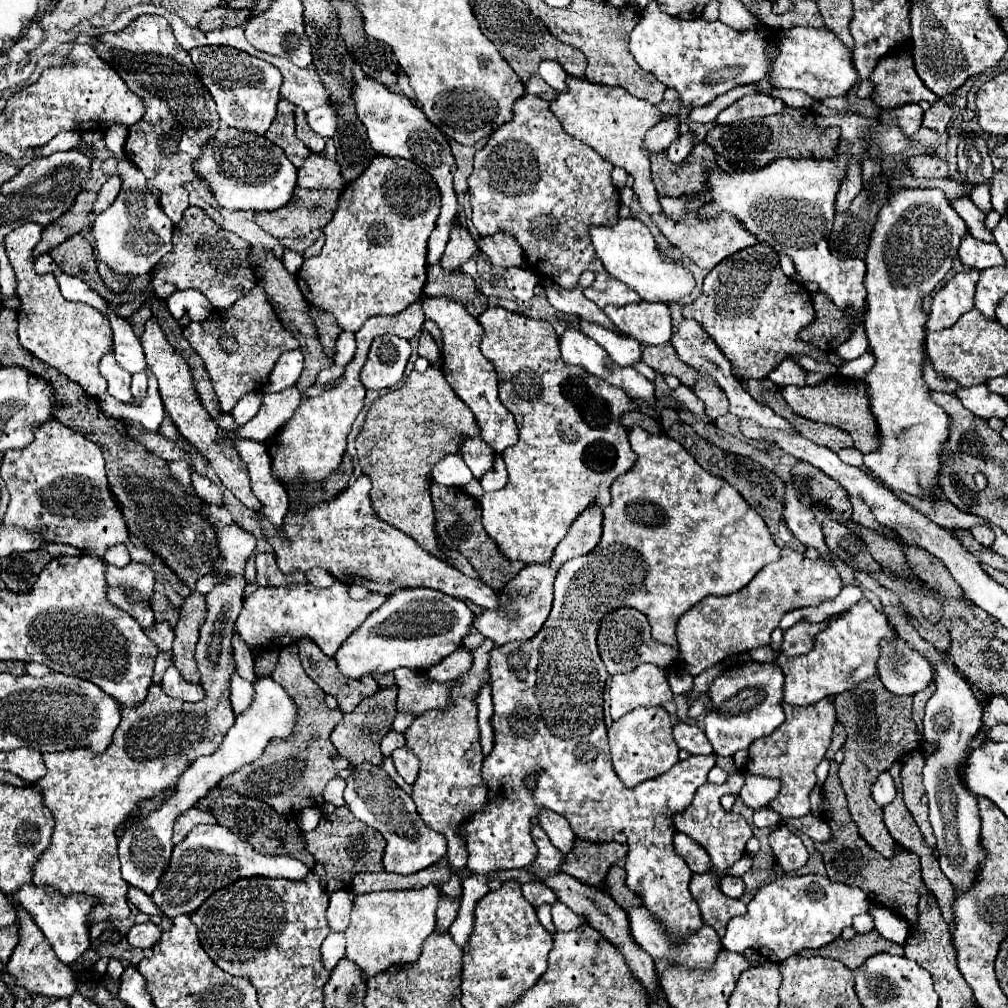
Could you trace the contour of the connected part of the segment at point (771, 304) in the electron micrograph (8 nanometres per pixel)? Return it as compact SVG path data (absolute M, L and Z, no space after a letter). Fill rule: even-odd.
M754 244L716 264L704 278L702 294L682 306L682 316L702 322L704 330L732 362L738 380L766 378L788 354L808 354L818 362L826 360L820 350L798 338L798 332L816 318L808 290L782 272L778 254L766 244Z

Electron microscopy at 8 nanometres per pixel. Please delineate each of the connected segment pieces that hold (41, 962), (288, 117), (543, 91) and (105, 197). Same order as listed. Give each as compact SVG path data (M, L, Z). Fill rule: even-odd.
M16 906L16 912L18 912L18 918L20 918L20 934L18 934L20 942L18 942L16 950L12 952L12 958L10 958L10 962L6 964L6 970L4 970L4 974L8 974L14 980L12 984L6 984L8 992L16 1000L16 994L12 990L12 986L16 984L16 986L22 986L22 988L30 990L36 996L48 996L48 998L66 996L66 998L70 998L76 992L76 980L74 980L72 970L56 958L50 942L46 940L42 930L32 922L32 916L28 916L26 910L22 910L20 906Z
M288 100L278 102L278 114L276 114L270 130L264 136L270 142L274 142L276 146L280 146L286 156L296 154L296 156L306 158L306 156L312 154L304 146L304 142L296 138L296 132L294 132L294 104L290 104Z
M534 74L534 78L532 80L528 80L528 82L524 82L524 90L528 92L528 94L536 94L536 96L540 96L542 100L554 100L556 98L556 92L538 76L538 74Z
M112 176L104 186L102 186L102 190L100 190L100 194L98 194L98 200L94 202L94 212L104 212L114 200L116 200L116 196L118 196L118 192L120 192L120 176Z

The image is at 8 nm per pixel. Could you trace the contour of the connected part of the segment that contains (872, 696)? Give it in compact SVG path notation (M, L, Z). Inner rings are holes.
M876 676L868 678L864 684L856 684L852 690L836 694L834 708L836 720L846 728L844 762L840 764L838 776L846 792L850 816L856 822L860 836L882 856L892 858L896 854L894 840L882 822L882 806L870 798L870 788L876 778L886 772L904 752L916 750L922 744L922 734L912 720L912 696L890 694Z

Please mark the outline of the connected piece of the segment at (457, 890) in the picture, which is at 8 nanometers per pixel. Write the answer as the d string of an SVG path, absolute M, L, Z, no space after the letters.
M452 876L444 886L442 886L444 894L448 894L448 898L460 898L462 894L462 886L460 886L460 880L456 876Z

